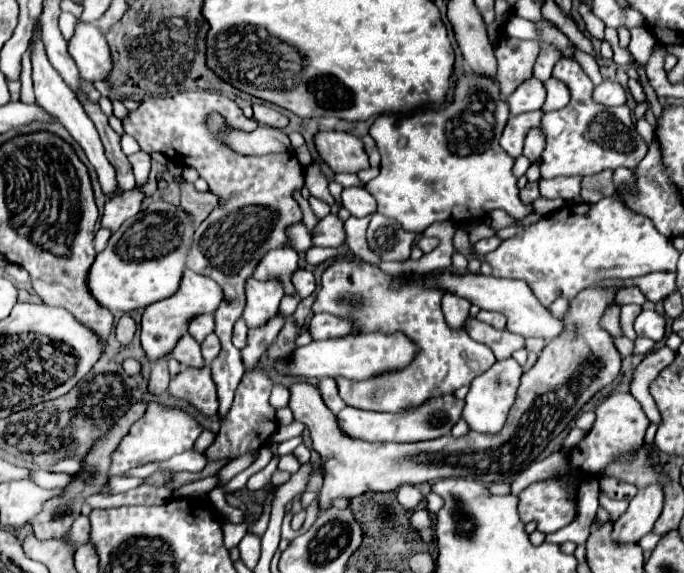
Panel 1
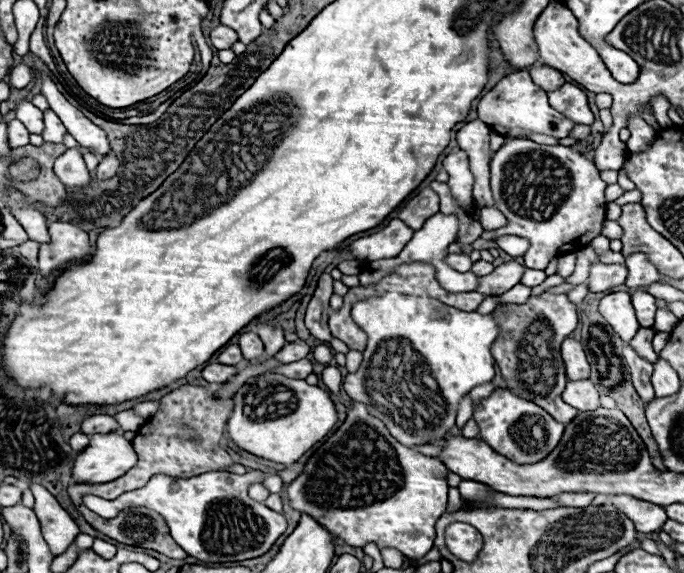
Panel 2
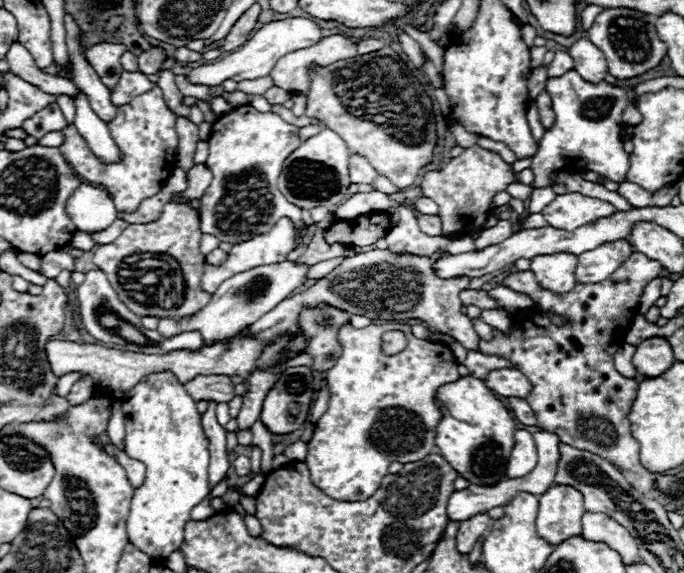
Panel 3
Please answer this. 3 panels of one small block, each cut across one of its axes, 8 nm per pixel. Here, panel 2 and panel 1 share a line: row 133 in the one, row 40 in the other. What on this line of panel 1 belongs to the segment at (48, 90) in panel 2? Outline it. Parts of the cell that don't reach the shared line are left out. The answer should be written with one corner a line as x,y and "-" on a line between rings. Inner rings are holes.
78,22
74,36
68,40
68,54
76,62
76,68
84,80
104,80
112,68
108,44
98,26

